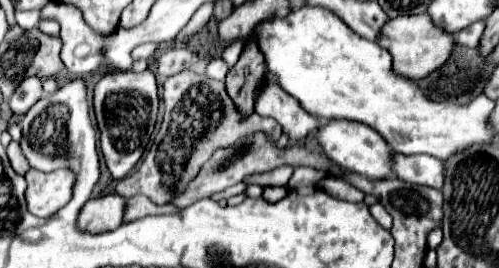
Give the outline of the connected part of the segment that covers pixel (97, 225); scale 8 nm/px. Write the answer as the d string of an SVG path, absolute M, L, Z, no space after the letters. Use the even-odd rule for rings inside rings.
M117 193L89 199L85 203L85 207L81 209L79 227L89 233L113 231L123 223L125 207L127 207L127 199Z

